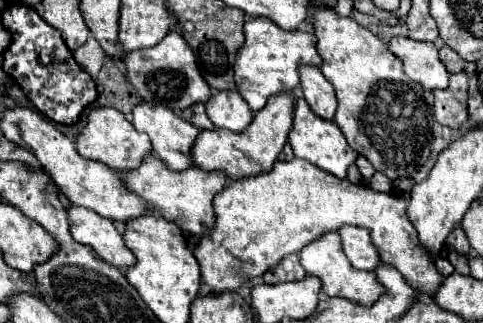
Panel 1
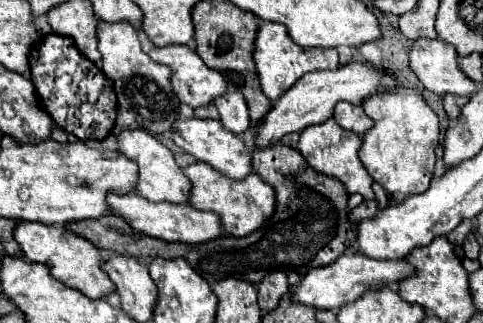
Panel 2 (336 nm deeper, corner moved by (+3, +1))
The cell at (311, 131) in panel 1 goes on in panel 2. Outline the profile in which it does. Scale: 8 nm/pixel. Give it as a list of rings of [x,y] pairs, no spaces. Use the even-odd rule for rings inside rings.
[[[334,118],[322,122],[322,124],[316,124],[316,126],[308,126],[302,134],[300,134],[300,142],[298,142],[298,150],[300,154],[306,158],[306,162],[326,174],[326,176],[334,176],[334,178],[340,178],[340,182],[344,184],[346,192],[348,194],[362,194],[364,200],[374,200],[374,192],[372,192],[372,178],[370,174],[362,168],[362,162],[358,158],[358,150],[362,146],[362,136],[350,132],[350,130],[344,130],[336,124]]]

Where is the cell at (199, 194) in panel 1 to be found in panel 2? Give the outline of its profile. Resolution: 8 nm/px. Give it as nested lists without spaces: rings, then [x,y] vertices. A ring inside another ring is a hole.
[[[196,162],[184,168],[184,174],[192,180],[192,192],[190,192],[190,204],[200,210],[212,210],[220,214],[224,232],[228,236],[248,236],[256,232],[276,210],[276,192],[272,186],[268,186],[264,180],[260,180],[256,174],[250,174],[244,180],[232,180],[214,170],[208,164]]]

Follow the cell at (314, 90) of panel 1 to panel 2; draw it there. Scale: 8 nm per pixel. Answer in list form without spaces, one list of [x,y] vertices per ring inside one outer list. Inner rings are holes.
[[[340,102],[336,104],[334,108],[334,120],[350,130],[350,132],[356,132],[356,134],[366,134],[366,130],[370,130],[374,124],[372,120],[364,114],[364,110],[360,110],[360,106],[352,106],[350,102]]]

